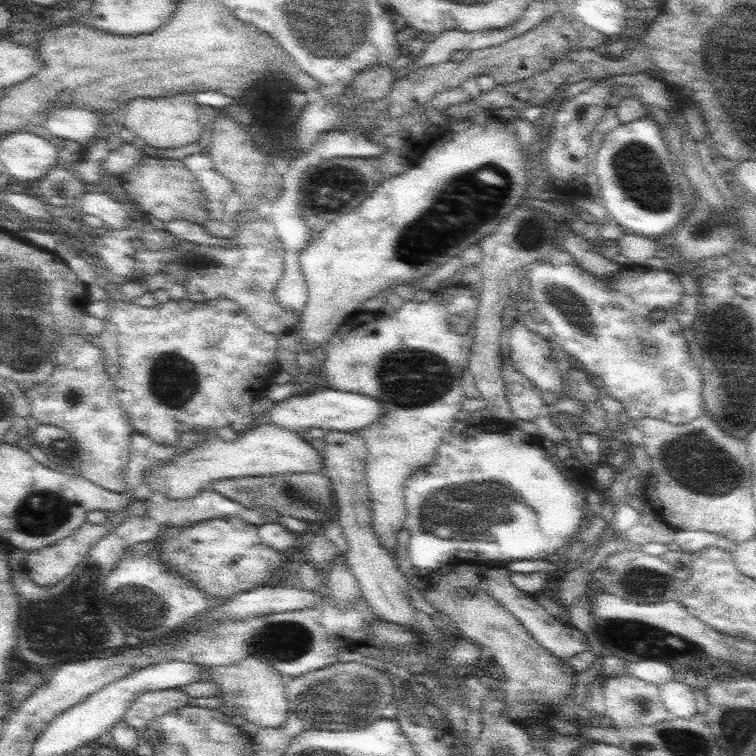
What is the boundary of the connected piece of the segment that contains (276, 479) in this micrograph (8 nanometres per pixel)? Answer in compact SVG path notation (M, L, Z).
M326 472L223 478L214 481L210 487L224 498L238 502L247 509L274 509L279 515L288 514L306 523L318 522L325 528L331 521L339 520L339 508L332 494L331 478Z

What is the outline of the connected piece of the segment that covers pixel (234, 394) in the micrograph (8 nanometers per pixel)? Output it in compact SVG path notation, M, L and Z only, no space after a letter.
M118 296L118 301L110 313L110 319L117 324L118 378L115 379L115 386L122 408L130 415L130 421L139 434L149 437L156 442L156 444L162 444L162 446L166 446L169 449L174 449L180 440L180 434L183 432L193 433L208 431L216 437L216 430L224 428L224 426L232 426L231 429L237 434L246 432L246 428L248 428L250 422L252 422L252 402L264 398L264 394L272 385L274 377L281 371L277 360L279 338L275 334L270 334L254 324L240 304L229 298L194 302L186 296L182 298L182 300L168 300L165 303L161 303L161 305L145 307L134 304L133 300L129 300L126 297L122 296L122 298L120 298L120 296Z

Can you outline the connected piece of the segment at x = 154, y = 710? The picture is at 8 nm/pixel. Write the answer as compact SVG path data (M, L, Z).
M166 689L145 692L137 697L122 717L141 734L153 717L161 717L192 704L192 697L184 690Z

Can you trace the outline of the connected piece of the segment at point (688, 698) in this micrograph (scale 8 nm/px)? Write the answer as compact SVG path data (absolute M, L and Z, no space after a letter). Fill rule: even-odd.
M672 679L660 686L662 702L672 717L688 720L697 713L694 692L686 682Z

